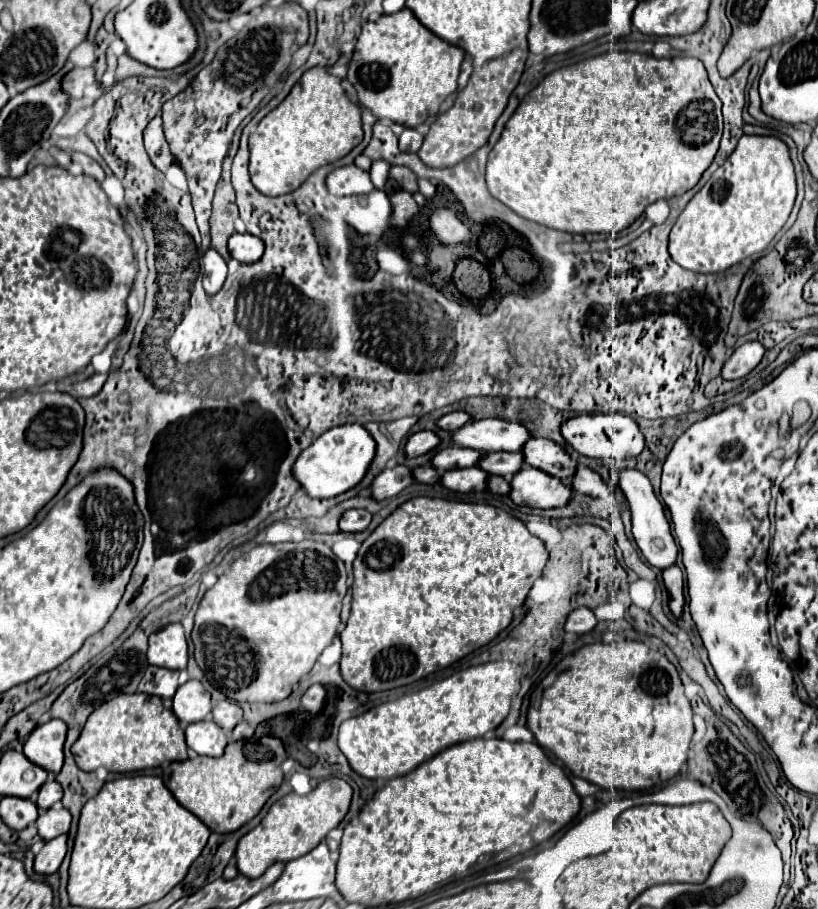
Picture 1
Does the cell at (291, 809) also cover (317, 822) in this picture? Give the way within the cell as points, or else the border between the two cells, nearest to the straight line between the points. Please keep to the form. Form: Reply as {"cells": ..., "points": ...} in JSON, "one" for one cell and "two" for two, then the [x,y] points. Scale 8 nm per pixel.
{"cells":"one","points":[[306,824]]}

